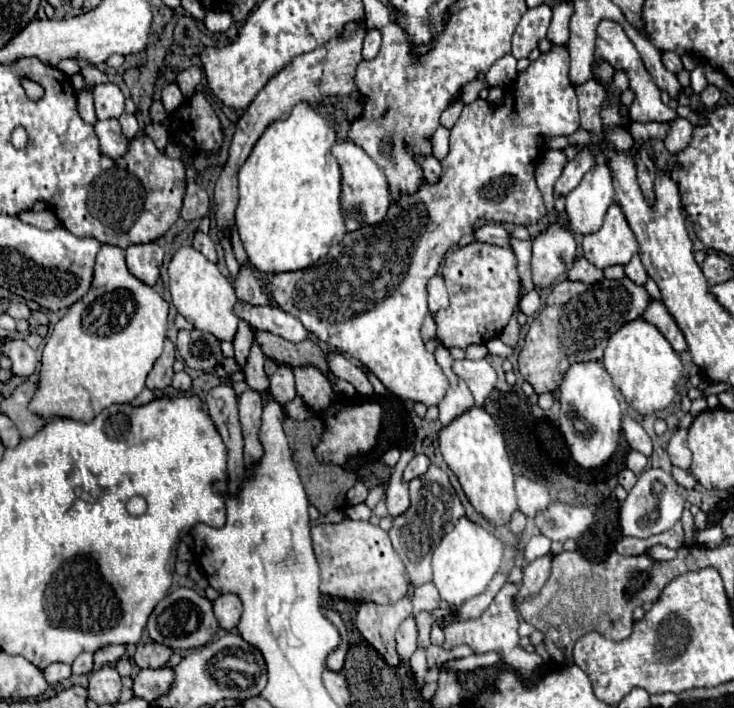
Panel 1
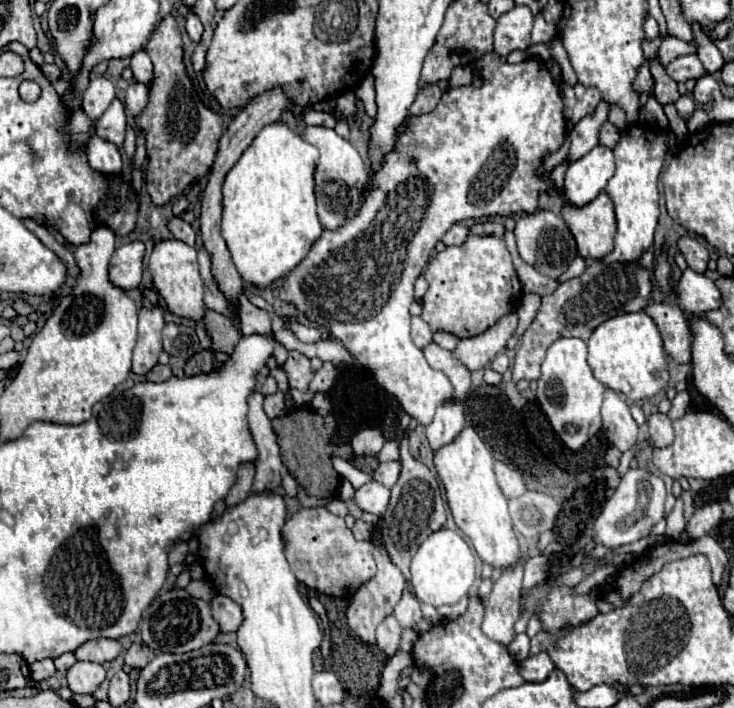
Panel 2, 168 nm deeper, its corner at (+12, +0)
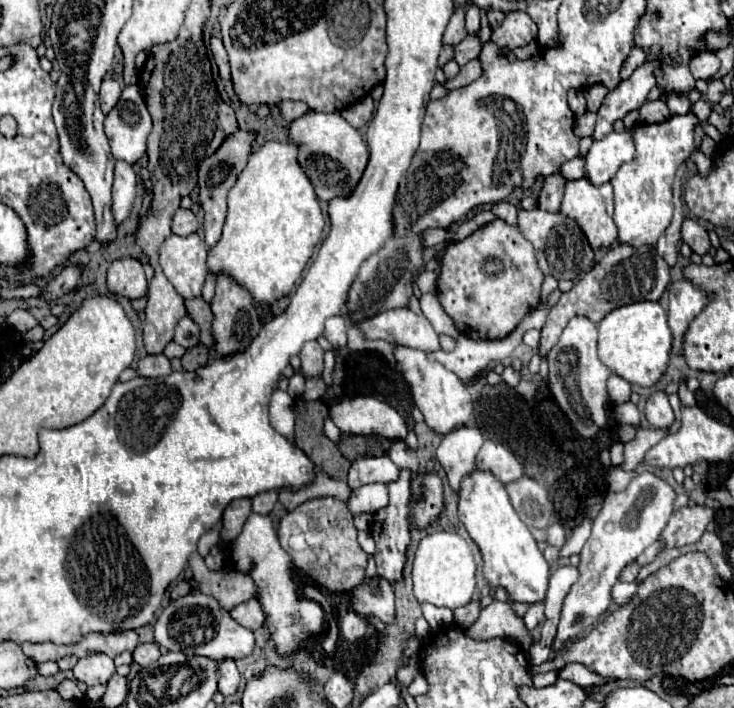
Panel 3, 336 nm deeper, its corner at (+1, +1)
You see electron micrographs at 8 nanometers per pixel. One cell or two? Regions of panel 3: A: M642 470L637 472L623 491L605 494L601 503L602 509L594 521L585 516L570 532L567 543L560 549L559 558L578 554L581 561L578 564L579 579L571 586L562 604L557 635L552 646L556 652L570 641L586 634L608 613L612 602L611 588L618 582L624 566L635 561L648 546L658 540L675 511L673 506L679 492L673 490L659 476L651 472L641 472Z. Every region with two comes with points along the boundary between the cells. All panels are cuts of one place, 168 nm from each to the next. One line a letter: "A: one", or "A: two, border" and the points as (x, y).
A: two, border (592, 521), (588, 538), (578, 554)

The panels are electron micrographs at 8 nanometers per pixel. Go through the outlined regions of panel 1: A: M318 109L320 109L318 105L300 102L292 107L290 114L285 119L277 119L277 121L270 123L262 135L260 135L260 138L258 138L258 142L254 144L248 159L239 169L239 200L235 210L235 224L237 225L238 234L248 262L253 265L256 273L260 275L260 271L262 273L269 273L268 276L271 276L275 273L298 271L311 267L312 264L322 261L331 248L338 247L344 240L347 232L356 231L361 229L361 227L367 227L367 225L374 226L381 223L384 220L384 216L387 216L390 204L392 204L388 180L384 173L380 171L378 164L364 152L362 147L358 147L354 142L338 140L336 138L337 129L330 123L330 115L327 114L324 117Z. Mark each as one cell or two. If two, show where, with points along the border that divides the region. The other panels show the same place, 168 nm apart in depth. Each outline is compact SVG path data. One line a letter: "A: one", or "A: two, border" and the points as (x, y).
A: two, border (337, 139), (331, 146), (331, 152), (339, 165), (340, 209), (347, 231)

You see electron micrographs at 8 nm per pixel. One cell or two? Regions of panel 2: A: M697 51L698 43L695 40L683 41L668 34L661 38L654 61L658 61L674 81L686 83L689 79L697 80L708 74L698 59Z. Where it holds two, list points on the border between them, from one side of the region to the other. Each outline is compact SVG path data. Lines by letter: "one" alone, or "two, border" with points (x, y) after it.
A: two, border (695, 54), (680, 56), (664, 67)

